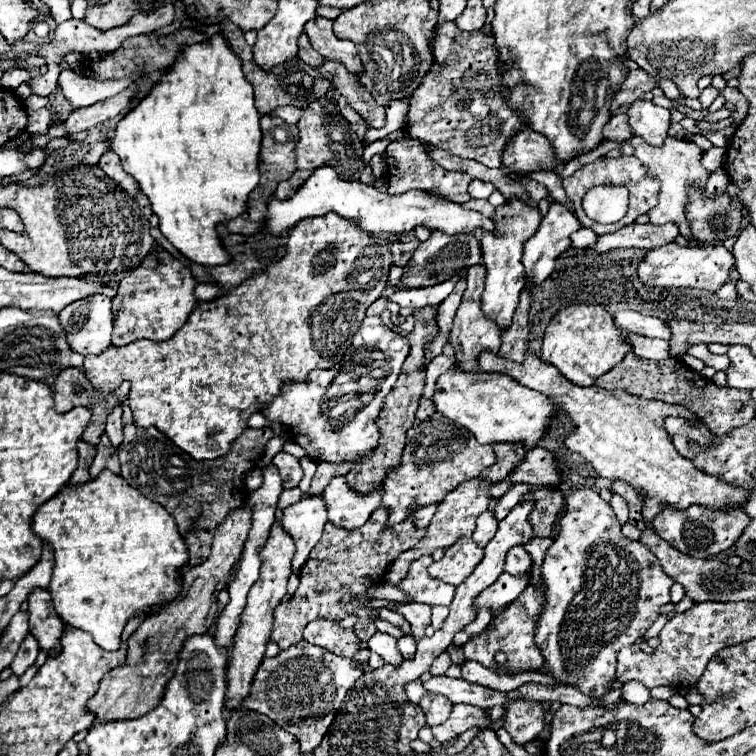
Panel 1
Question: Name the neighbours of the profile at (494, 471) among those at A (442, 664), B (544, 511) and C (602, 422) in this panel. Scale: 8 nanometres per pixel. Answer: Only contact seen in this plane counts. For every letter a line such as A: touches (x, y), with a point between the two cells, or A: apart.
A: apart
B: apart
C: apart

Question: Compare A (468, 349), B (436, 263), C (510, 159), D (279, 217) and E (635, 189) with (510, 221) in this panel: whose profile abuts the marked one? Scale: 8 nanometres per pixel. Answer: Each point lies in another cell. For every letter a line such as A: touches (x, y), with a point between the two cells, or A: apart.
A: touches (481, 300)
B: touches (481, 247)
C: apart
D: touches (489, 230)
E: apart

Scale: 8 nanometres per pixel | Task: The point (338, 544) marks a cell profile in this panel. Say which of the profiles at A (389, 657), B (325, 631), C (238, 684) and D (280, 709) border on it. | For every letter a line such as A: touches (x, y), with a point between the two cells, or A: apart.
A: touches (369, 640)
B: touches (317, 619)
C: touches (272, 620)
D: touches (291, 645)

